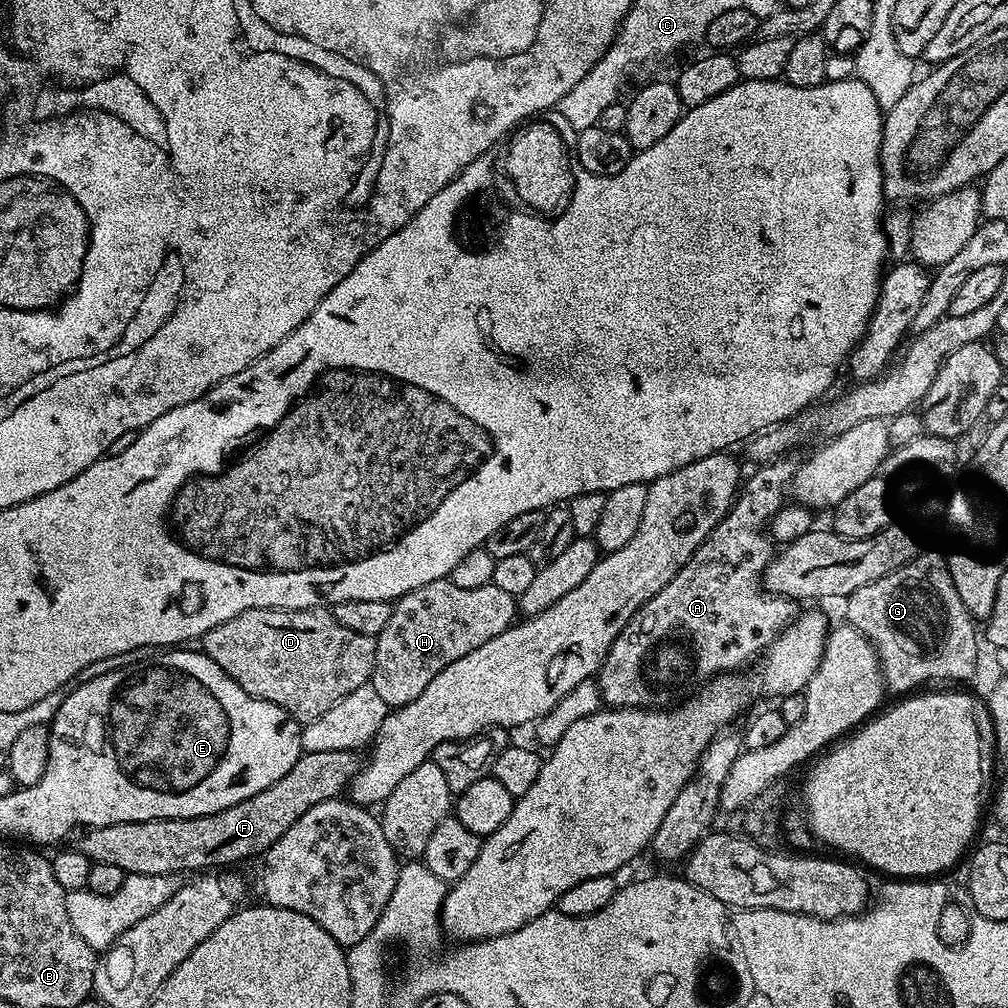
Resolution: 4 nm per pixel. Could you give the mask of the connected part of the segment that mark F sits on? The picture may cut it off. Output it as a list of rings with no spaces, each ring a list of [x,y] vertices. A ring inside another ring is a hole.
[[[318,750],[317,752],[304,752],[298,758],[298,762],[294,762],[294,766],[290,766],[290,770],[286,770],[286,774],[282,774],[282,778],[278,778],[278,782],[274,782],[274,786],[266,786],[266,790],[258,790],[258,794],[254,794],[234,806],[226,806],[226,810],[218,810],[214,814],[206,814],[198,818],[114,822],[106,826],[88,828],[79,833],[79,835],[81,834],[80,841],[74,844],[74,848],[93,865],[105,863],[118,866],[119,870],[126,874],[172,876],[177,874],[176,872],[200,874],[205,870],[224,870],[229,866],[236,866],[239,860],[248,860],[251,856],[259,857],[267,848],[274,846],[274,842],[278,842],[278,838],[282,838],[282,834],[286,834],[286,830],[290,830],[290,826],[294,826],[294,822],[298,822],[298,818],[302,818],[302,814],[306,814],[306,810],[310,810],[310,806],[318,806],[318,802],[337,799],[343,793],[340,791],[343,788],[345,791],[351,785],[352,779],[358,774],[361,765],[362,756],[359,751]]]

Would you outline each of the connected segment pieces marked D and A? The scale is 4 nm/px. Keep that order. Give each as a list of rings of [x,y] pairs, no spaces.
[[[327,607],[322,608],[251,608],[230,622],[222,622],[214,626],[202,637],[205,654],[246,694],[254,698],[262,698],[266,702],[274,702],[286,714],[290,714],[302,726],[314,722],[314,718],[322,718],[338,698],[346,698],[350,690],[358,690],[358,686],[369,683],[374,670],[374,650],[376,641],[366,634],[354,634],[354,630],[346,630],[342,622],[332,617]]]
[[[781,458],[773,460],[771,464],[762,464],[755,469],[756,473],[752,477],[743,481],[742,487],[739,489],[738,495],[732,502],[732,507],[728,513],[724,515],[718,522],[718,526],[712,533],[706,537],[698,546],[698,550],[694,550],[694,554],[686,562],[686,566],[682,566],[682,570],[678,570],[678,574],[674,574],[674,578],[670,578],[670,582],[662,590],[658,590],[658,594],[654,594],[654,598],[650,598],[638,609],[626,622],[626,626],[618,634],[618,638],[614,638],[614,642],[610,646],[610,650],[606,654],[604,663],[600,665],[598,673],[598,683],[600,686],[600,699],[607,707],[610,708],[655,708],[664,706],[669,703],[667,701],[672,696],[675,688],[683,686],[687,680],[696,680],[695,682],[707,682],[714,676],[723,676],[726,672],[739,669],[739,664],[744,664],[748,659],[759,657],[774,641],[779,638],[780,633],[795,621],[798,615],[798,604],[795,600],[790,600],[786,596],[773,596],[770,592],[764,591],[762,583],[762,573],[769,562],[772,561],[774,555],[774,544],[767,535],[764,536],[760,531],[767,529],[772,522],[772,515],[779,512],[786,500],[786,489],[792,483],[792,473],[794,464],[791,459]]]

